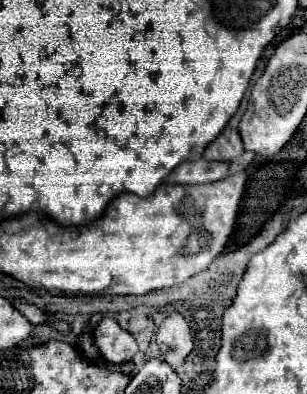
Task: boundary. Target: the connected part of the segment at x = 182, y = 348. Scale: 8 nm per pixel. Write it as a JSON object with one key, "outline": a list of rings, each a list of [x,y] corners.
{"outline":[[[173,312],[163,320],[163,324],[159,326],[159,332],[157,332],[157,344],[161,348],[163,360],[169,366],[179,368],[185,362],[185,358],[193,350],[193,334],[181,314]]]}

